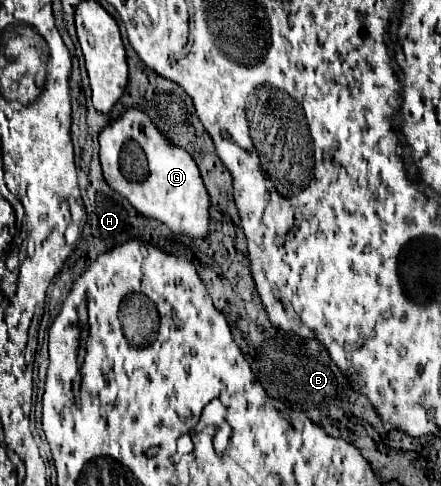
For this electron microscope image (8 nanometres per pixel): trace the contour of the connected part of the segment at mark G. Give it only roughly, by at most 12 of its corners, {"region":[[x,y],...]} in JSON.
{"region":[[141,110],[99,134],[107,184],[173,234],[209,238],[195,160]]}

